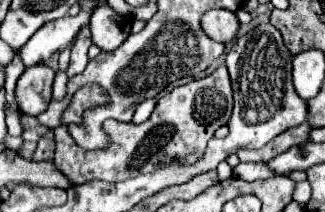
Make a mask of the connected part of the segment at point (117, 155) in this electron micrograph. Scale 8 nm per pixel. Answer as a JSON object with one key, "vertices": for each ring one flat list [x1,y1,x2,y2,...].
{"vertices":[[219,66,211,76,189,82,171,90,157,104,149,120,143,124,107,120,103,130,109,144,101,150,83,150,75,144,65,122,55,128,55,166,71,182,81,184,85,180,105,180,119,182,137,178,141,174,155,172,159,166,167,164,195,164,207,150,207,142,213,138,215,130,229,122,233,110,231,80,225,66]]}

